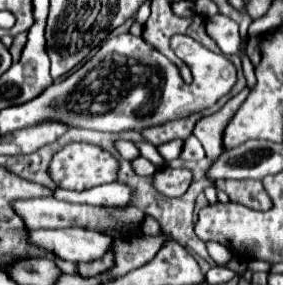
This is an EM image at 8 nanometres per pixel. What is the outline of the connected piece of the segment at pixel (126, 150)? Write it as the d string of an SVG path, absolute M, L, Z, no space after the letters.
M115 141L115 149L117 149L119 155L125 157L125 159L133 159L133 157L139 155L137 147L135 147L131 141Z

